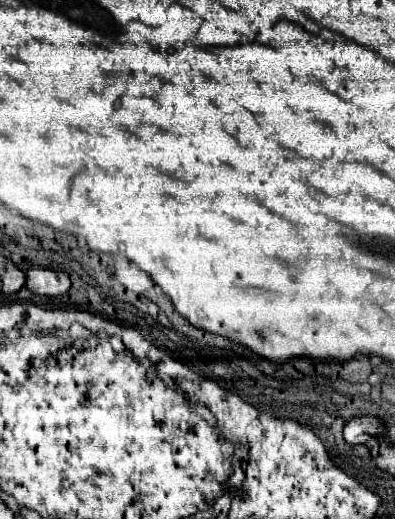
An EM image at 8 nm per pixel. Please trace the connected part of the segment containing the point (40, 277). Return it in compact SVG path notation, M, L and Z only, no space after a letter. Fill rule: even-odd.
M30 266L26 270L26 288L42 296L60 296L70 290L70 278L60 270L46 270Z

